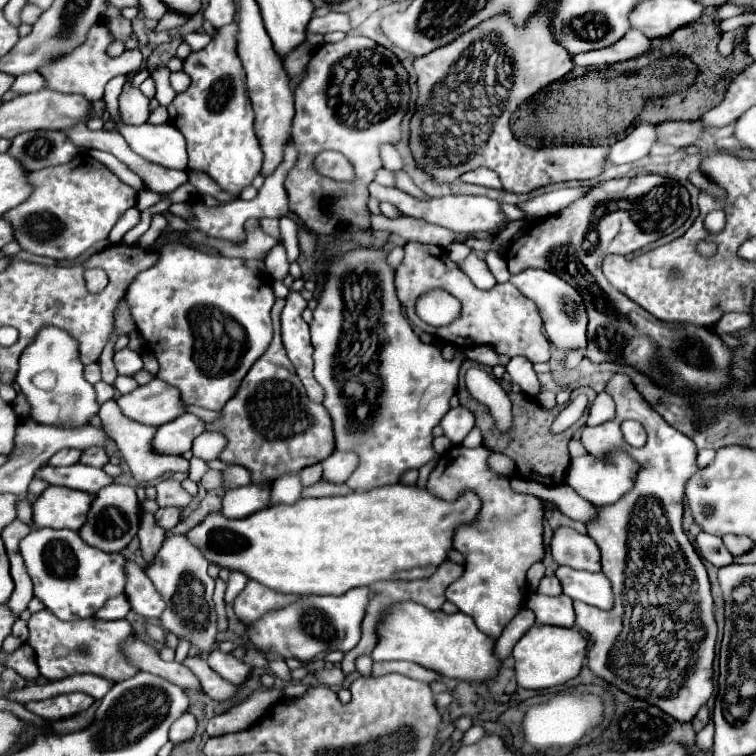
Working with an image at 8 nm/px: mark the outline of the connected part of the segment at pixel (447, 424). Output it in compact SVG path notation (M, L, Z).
M456 406L456 408L450 408L444 414L440 426L444 430L444 436L456 446L456 444L462 444L462 440L474 428L474 416L472 416L472 412L468 408Z

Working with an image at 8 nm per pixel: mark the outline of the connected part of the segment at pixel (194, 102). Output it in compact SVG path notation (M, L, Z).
M232 22L218 30L218 36L212 38L212 42L192 52L184 60L184 72L192 78L188 90L176 94L176 98L168 106L170 122L184 134L186 148L188 148L188 168L196 168L206 172L224 192L232 194L234 198L240 198L240 192L252 184L254 176L258 176L262 166L262 150L260 142L254 134L254 112L248 100L246 92L246 72L242 68L240 56L238 56L238 24Z

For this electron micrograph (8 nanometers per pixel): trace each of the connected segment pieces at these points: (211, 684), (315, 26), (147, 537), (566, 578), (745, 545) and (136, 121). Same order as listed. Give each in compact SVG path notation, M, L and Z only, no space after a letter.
M186 658L184 664L188 668L192 668L192 672L196 676L200 676L200 682L204 684L204 692L216 700L216 702L228 702L234 700L238 696L238 686L230 684L228 680L220 678L208 664L206 660L198 660L198 658Z
M330 12L330 14L322 16L322 18L312 16L312 20L308 22L308 28L306 28L308 34L328 34L328 32L334 32L334 30L350 32L350 18L348 18L348 14Z
M140 508L140 530L138 530L138 538L140 538L140 546L142 546L142 554L148 560L148 564L154 560L158 548L162 546L164 540L164 528L160 528L154 520L154 514L146 512L144 508Z
M558 566L556 578L560 580L564 594L570 596L572 600L580 600L584 604L590 604L602 610L612 608L610 584L602 572L590 574L570 566Z
M726 534L726 536L722 536L722 542L724 542L724 546L728 548L728 552L730 552L732 556L744 554L744 552L748 552L748 550L754 546L752 540L748 540L746 536L736 536L736 534Z
M124 84L124 90L120 94L122 122L132 124L132 126L140 126L140 124L148 122L148 116L150 116L148 98L138 88L130 88L128 84Z

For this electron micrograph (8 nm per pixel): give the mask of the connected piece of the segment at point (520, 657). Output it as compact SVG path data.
M534 624L514 646L514 660L516 660L516 680L522 688L544 690L560 686L572 678L576 678L586 660L586 646L588 640L576 628L560 628L560 626L542 626Z

